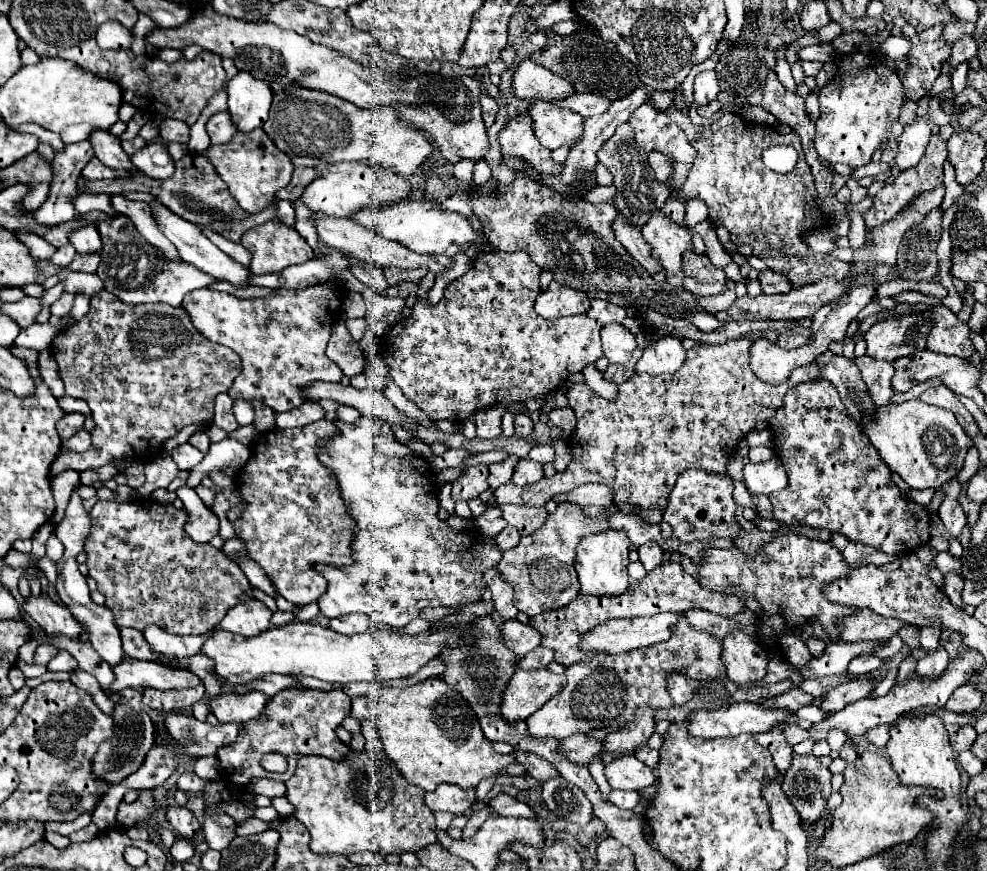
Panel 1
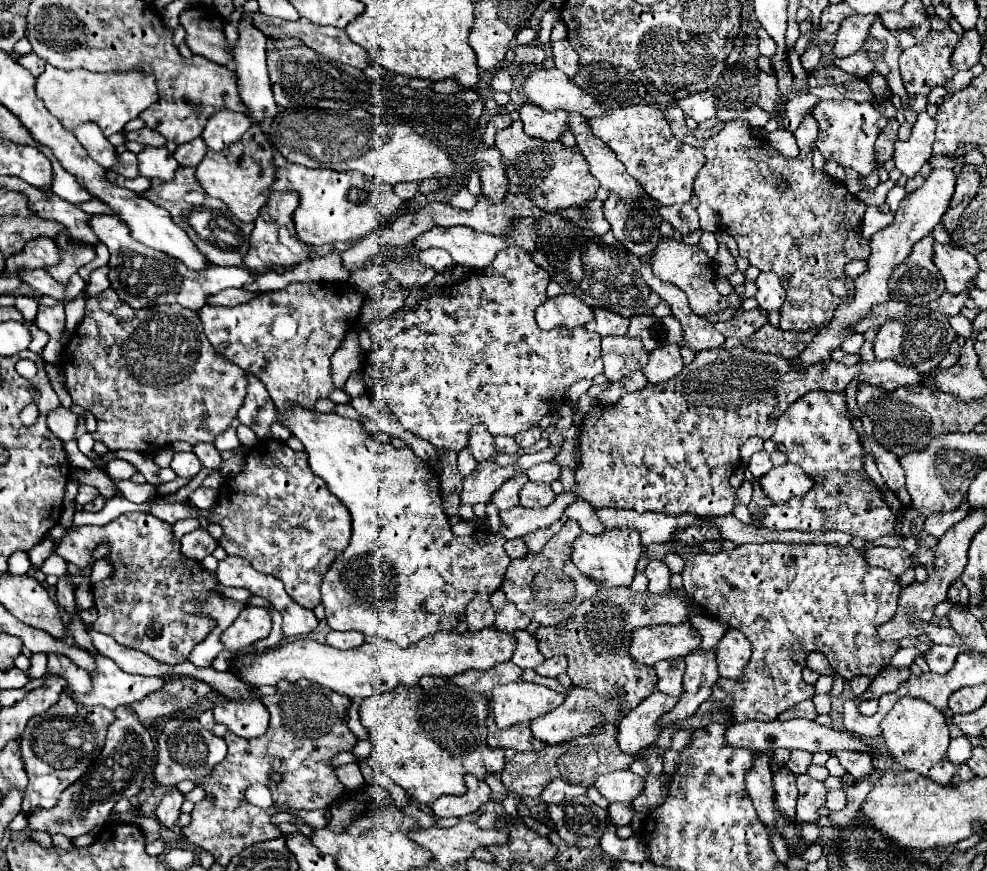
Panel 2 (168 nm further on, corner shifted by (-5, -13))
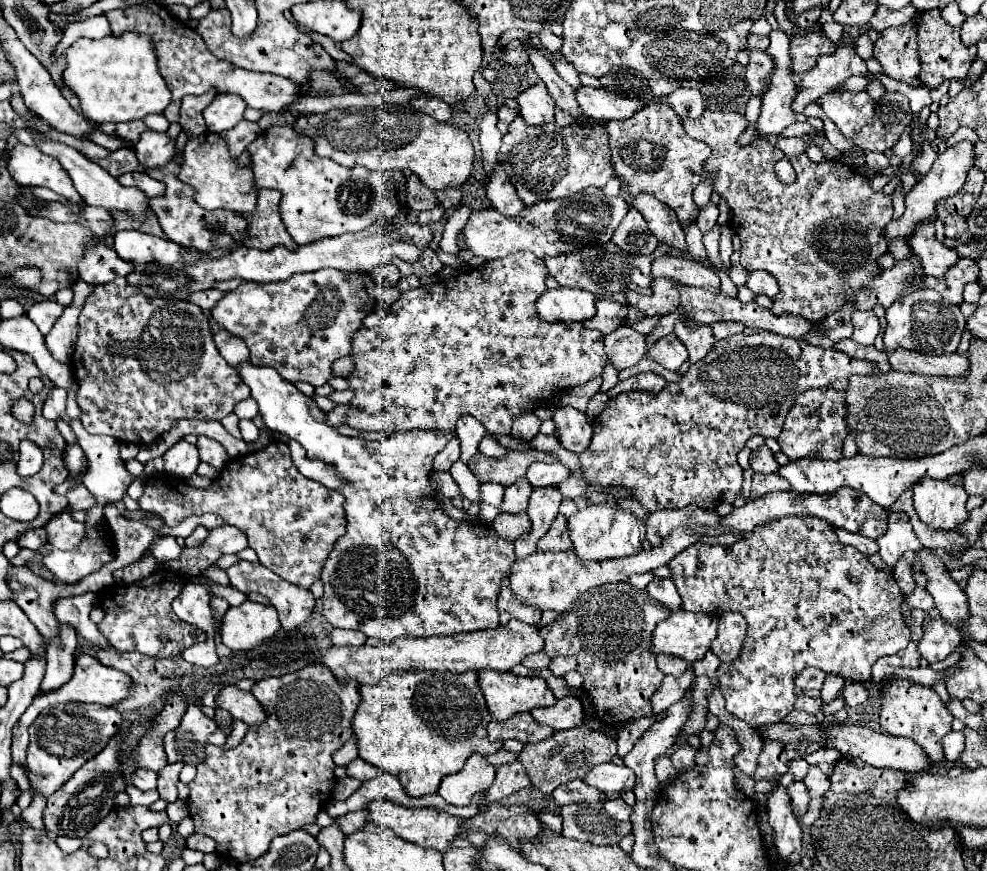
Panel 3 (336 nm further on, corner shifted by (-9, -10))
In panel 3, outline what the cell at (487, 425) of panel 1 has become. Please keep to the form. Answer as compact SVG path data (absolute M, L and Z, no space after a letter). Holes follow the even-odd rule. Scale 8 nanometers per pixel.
M463 415L463 417L459 417L459 421L455 425L455 435L461 441L461 457L459 459L467 463L477 453L477 447L481 443L481 439L485 437L485 429L475 417Z

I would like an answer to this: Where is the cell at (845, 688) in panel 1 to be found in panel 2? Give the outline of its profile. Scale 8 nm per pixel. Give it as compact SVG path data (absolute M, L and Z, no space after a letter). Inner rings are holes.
M885 668L879 672L879 676L875 676L875 680L871 682L869 690L865 692L865 696L857 696L857 702L863 700L871 700L871 698L881 698L883 694L891 694L899 688L899 684L907 682L907 678L911 676L909 668Z

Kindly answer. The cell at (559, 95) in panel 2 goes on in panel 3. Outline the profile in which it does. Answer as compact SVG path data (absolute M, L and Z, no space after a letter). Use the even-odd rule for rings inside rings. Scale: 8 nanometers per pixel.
M581 87L575 91L577 103L583 109L587 117L593 119L629 119L633 117L639 109L643 109L643 103L639 99L629 99L621 97L617 93L611 93L603 87L593 89L593 87Z

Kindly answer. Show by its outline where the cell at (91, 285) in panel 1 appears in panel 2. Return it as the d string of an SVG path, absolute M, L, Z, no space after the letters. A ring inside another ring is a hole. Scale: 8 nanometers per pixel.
M45 270L25 272L25 274L23 274L23 282L27 282L27 284L29 284L33 290L37 290L39 294L47 294L47 296L53 296L57 302L65 302L67 284L57 282L57 280L51 278Z

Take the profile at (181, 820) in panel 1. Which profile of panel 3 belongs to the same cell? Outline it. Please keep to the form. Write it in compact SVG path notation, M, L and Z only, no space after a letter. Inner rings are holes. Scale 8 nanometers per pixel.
M167 763L159 773L157 773L157 791L161 795L161 799L173 803L177 801L177 787L175 783L179 781L179 771L181 771L183 763Z

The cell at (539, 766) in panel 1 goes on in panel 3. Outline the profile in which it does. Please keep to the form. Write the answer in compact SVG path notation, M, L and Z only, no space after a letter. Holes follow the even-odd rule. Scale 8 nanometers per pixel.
M579 779L567 783L567 785L559 785L559 789L555 789L553 799L559 805L571 805L571 803L597 803L597 801L605 801L605 795L599 789L591 789L589 785L583 785Z

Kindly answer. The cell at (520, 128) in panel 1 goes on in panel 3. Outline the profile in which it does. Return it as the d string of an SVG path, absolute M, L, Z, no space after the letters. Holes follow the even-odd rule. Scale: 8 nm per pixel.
M519 115L509 125L509 133L503 137L497 157L525 205L567 197L589 185L603 187L613 177L609 159L611 149L605 127L589 129L577 123L569 127L557 127L555 123L529 127Z

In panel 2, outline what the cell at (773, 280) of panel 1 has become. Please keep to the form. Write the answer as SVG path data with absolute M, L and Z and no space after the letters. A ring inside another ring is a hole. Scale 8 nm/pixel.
M761 272L759 278L755 280L757 282L757 302L763 310L771 312L771 310L779 310L787 298L787 292L785 288L781 286L779 278L775 276L775 272Z

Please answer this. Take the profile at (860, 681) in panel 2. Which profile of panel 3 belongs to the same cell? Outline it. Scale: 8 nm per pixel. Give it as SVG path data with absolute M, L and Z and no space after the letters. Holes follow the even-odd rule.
M849 683L849 685L843 687L843 699L845 699L849 709L859 709L869 699L869 693L867 693L865 685Z

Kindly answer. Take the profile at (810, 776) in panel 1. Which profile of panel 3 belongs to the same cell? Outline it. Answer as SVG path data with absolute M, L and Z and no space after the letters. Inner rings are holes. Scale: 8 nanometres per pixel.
M799 781L799 783L791 783L791 785L787 787L787 795L789 795L789 801L791 801L791 807L793 807L795 817L801 819L801 817L805 815L805 811L807 811L809 801L811 801L805 783L803 783L803 781Z

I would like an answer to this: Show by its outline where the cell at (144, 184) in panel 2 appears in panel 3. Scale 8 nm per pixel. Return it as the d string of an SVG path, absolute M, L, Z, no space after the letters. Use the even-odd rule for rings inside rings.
M131 173L129 175L133 179L133 187L141 189L143 193L147 193L147 197L159 197L165 193L165 185L161 181L151 179L147 173Z

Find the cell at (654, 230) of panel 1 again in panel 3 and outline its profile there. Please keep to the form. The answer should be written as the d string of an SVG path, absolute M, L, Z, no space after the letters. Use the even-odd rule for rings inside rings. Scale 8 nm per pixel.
M661 255L651 265L653 277L667 277L675 283L699 287L705 291L719 293L719 277L709 267L703 267L701 263L695 263L693 259L673 257L673 255Z

